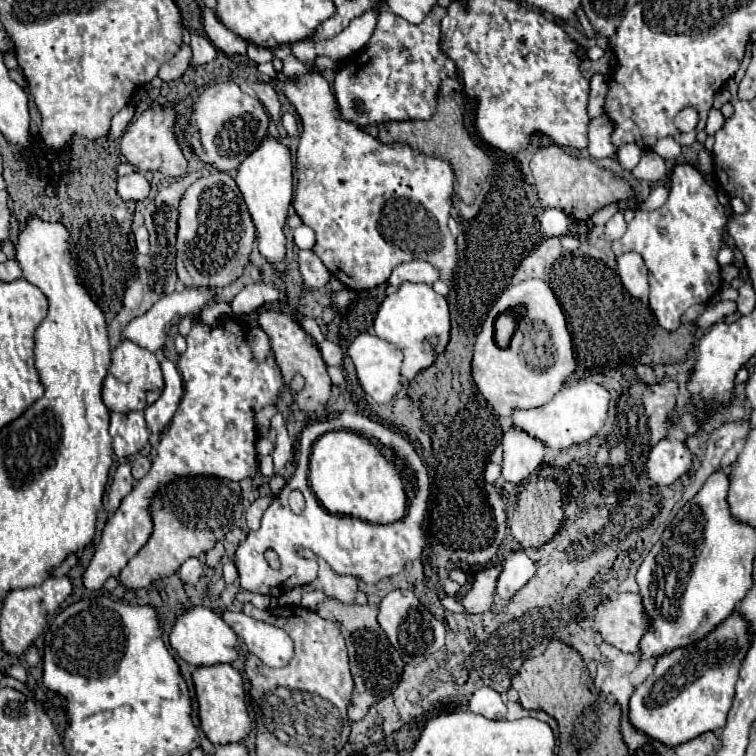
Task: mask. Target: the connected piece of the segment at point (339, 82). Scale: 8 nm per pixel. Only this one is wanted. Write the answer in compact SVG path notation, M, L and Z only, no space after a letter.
M435 6L433 12L421 24L409 24L401 16L393 12L383 12L379 16L375 32L371 40L355 52L351 58L343 60L339 70L335 72L335 98L339 106L339 118L355 124L357 128L381 126L387 122L405 122L405 120L429 120L437 110L437 90L443 78L455 76L457 66L447 54L441 50L441 18L447 14L447 8Z

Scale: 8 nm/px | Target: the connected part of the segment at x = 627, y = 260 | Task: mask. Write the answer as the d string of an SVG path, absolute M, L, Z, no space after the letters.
M625 252L617 258L619 264L619 276L625 282L625 288L635 298L647 298L649 284L647 284L647 266L637 252Z

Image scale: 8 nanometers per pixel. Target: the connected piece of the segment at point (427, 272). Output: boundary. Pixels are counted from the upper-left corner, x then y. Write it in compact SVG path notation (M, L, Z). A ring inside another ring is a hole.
M411 260L411 262L403 262L399 266L393 268L391 276L389 276L389 284L391 286L399 286L401 282L425 282L425 284L433 284L435 280L439 280L439 274L433 266L429 266L429 262L423 260Z

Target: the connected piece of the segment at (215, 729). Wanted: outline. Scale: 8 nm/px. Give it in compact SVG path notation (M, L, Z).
M231 664L217 666L199 666L193 672L197 702L199 702L199 720L205 736L217 744L235 744L241 742L251 732L251 718L245 702L245 688L241 674Z

